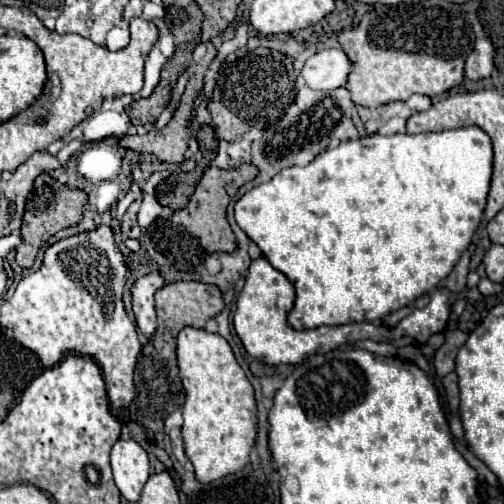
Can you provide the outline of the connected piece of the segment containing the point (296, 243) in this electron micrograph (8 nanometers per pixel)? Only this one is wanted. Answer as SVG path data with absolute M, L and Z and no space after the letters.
M467 126L457 130L443 132L427 132L427 134L393 134L393 136L365 136L359 140L345 140L337 148L329 148L319 154L307 166L291 166L283 168L269 182L255 186L235 204L235 220L239 228L263 250L263 256L283 272L295 286L297 300L289 314L289 324L295 330L311 330L317 326L337 326L351 322L373 322L385 318L387 314L415 302L419 296L429 294L457 264L461 252L471 244L473 234L483 218L483 210L487 204L489 184L493 172L493 150L491 138L479 126Z

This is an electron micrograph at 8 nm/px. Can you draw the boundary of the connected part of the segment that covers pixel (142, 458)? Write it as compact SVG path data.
M119 438L111 450L111 468L121 496L129 502L137 502L149 478L147 452L133 438Z

